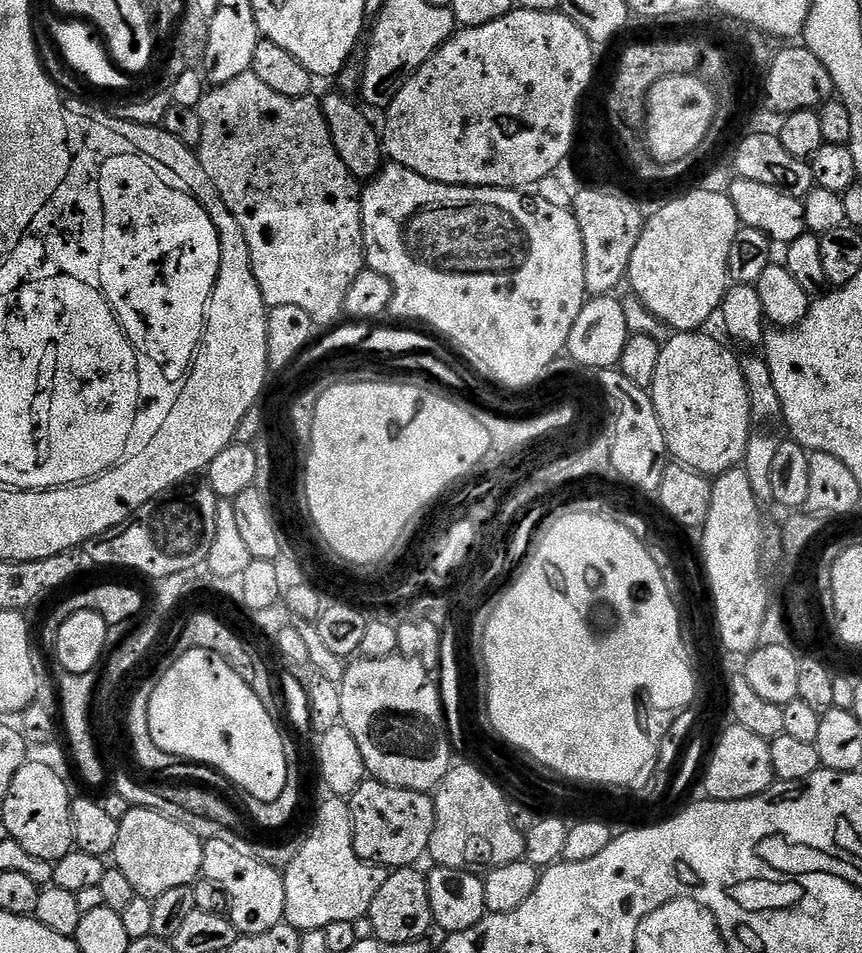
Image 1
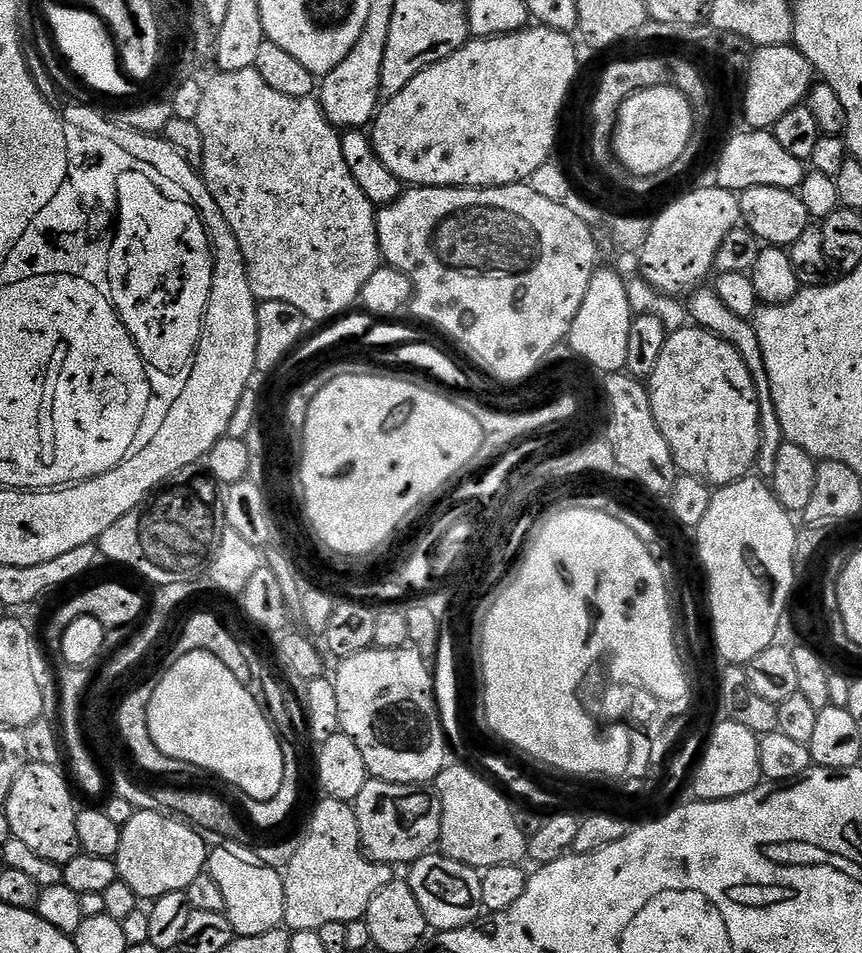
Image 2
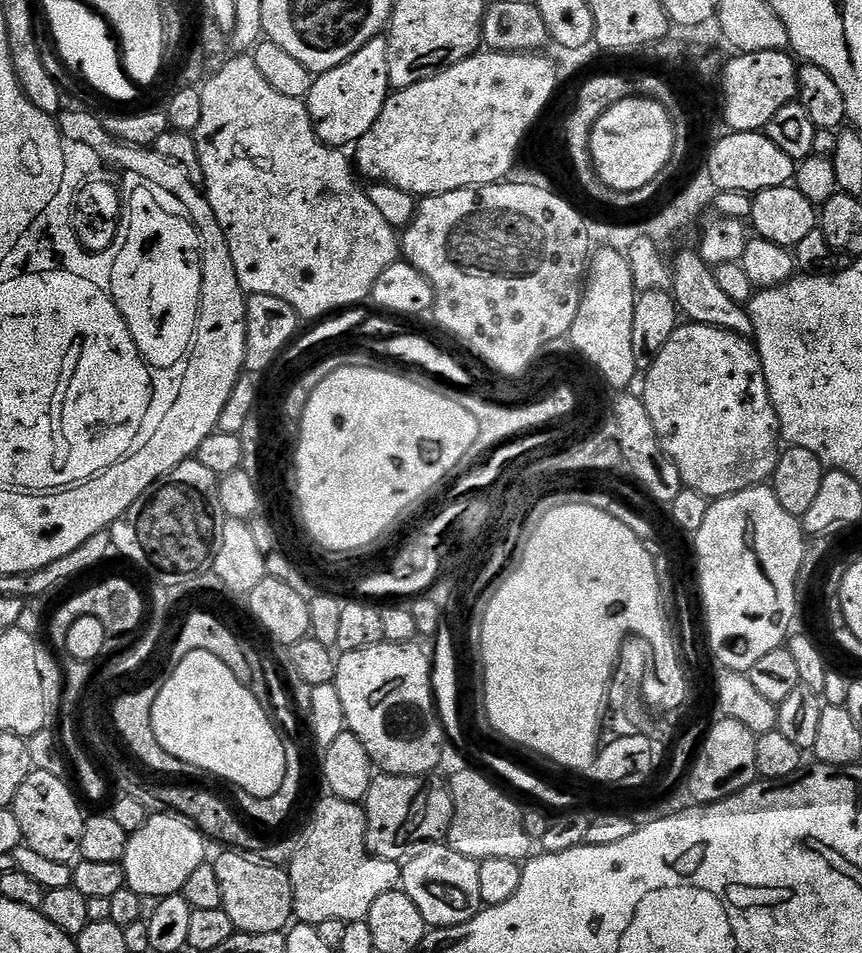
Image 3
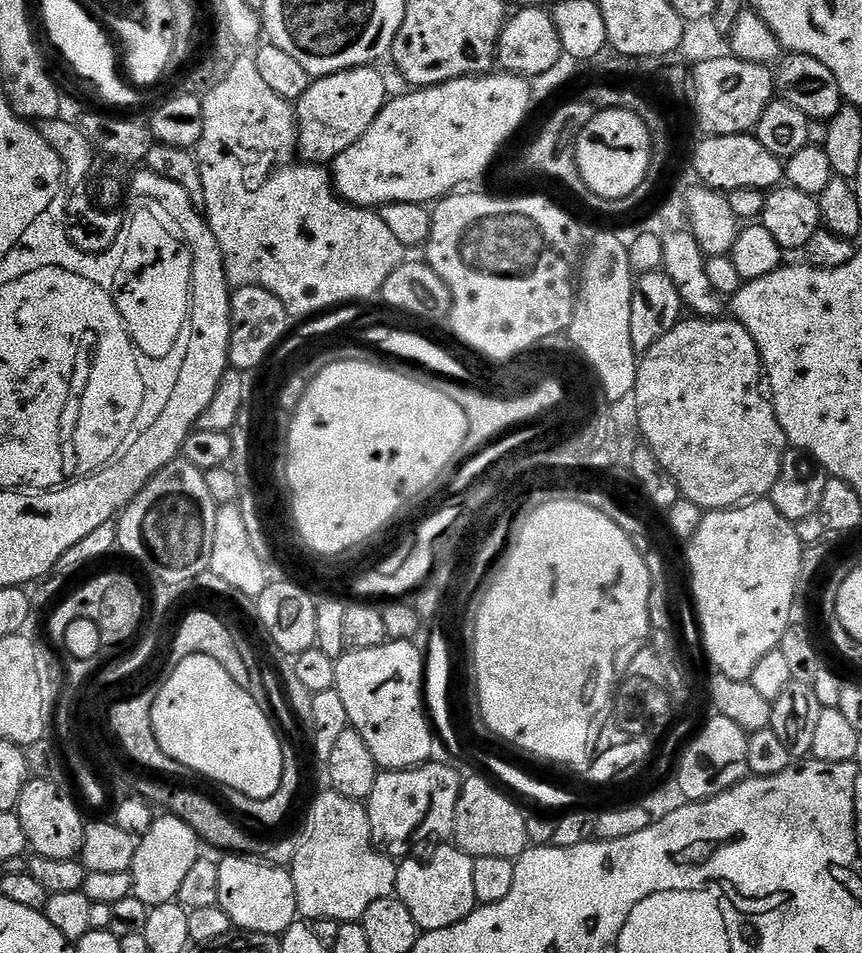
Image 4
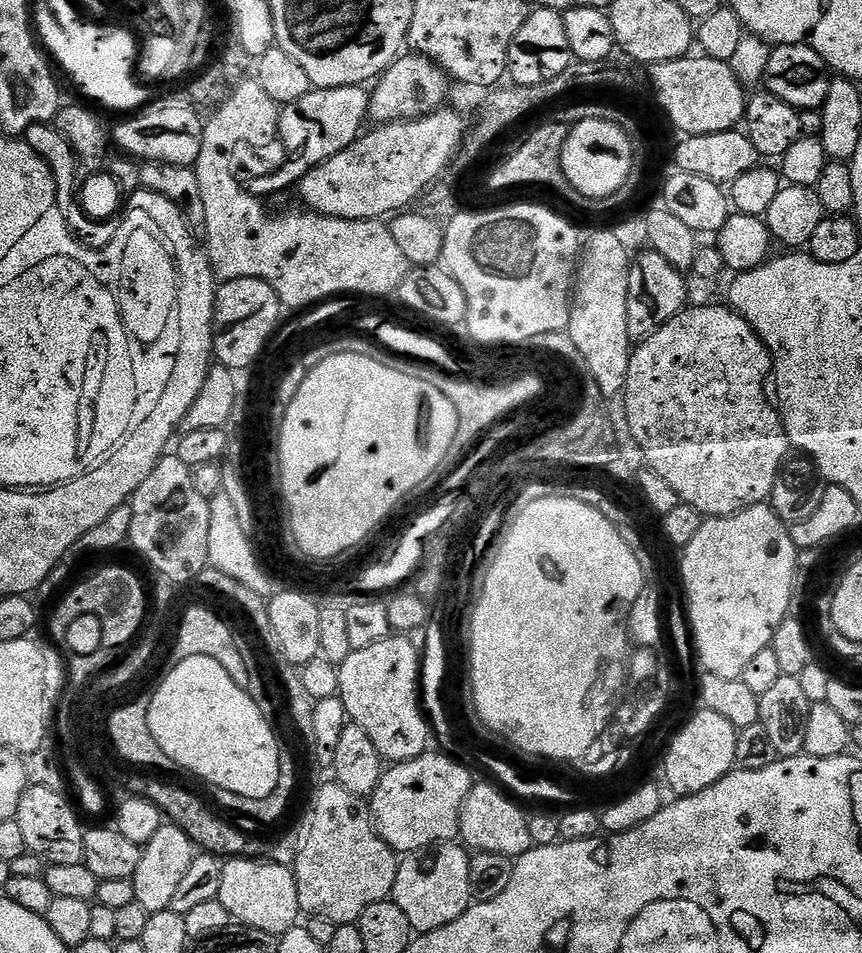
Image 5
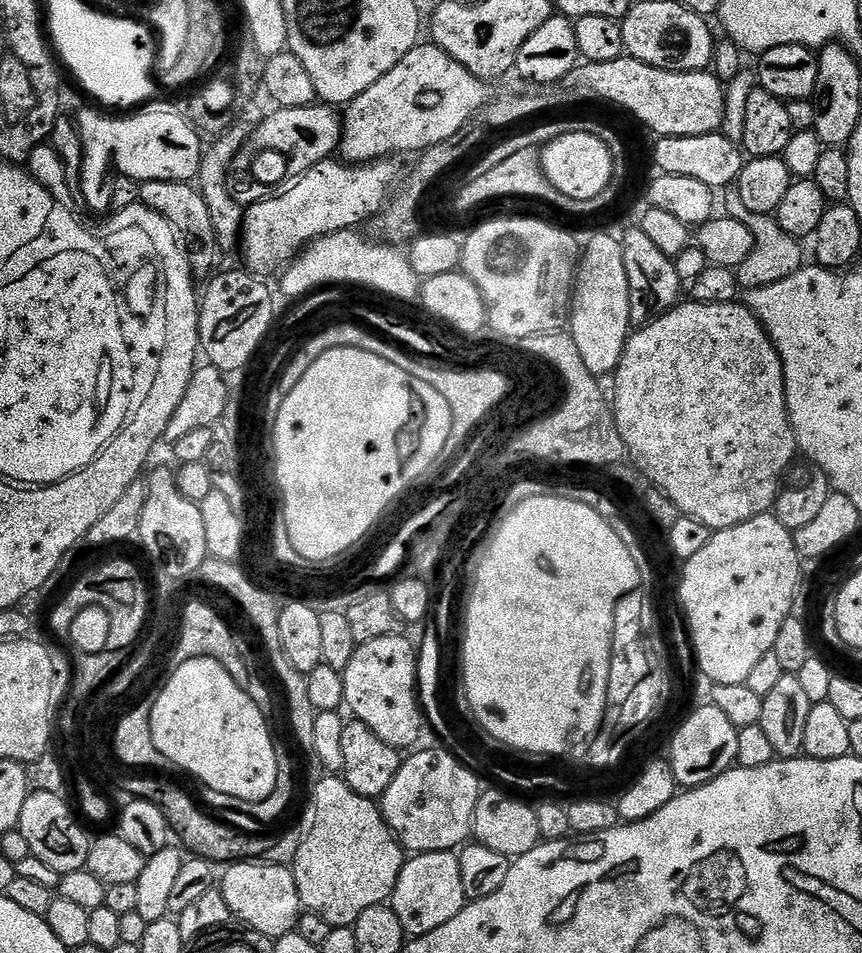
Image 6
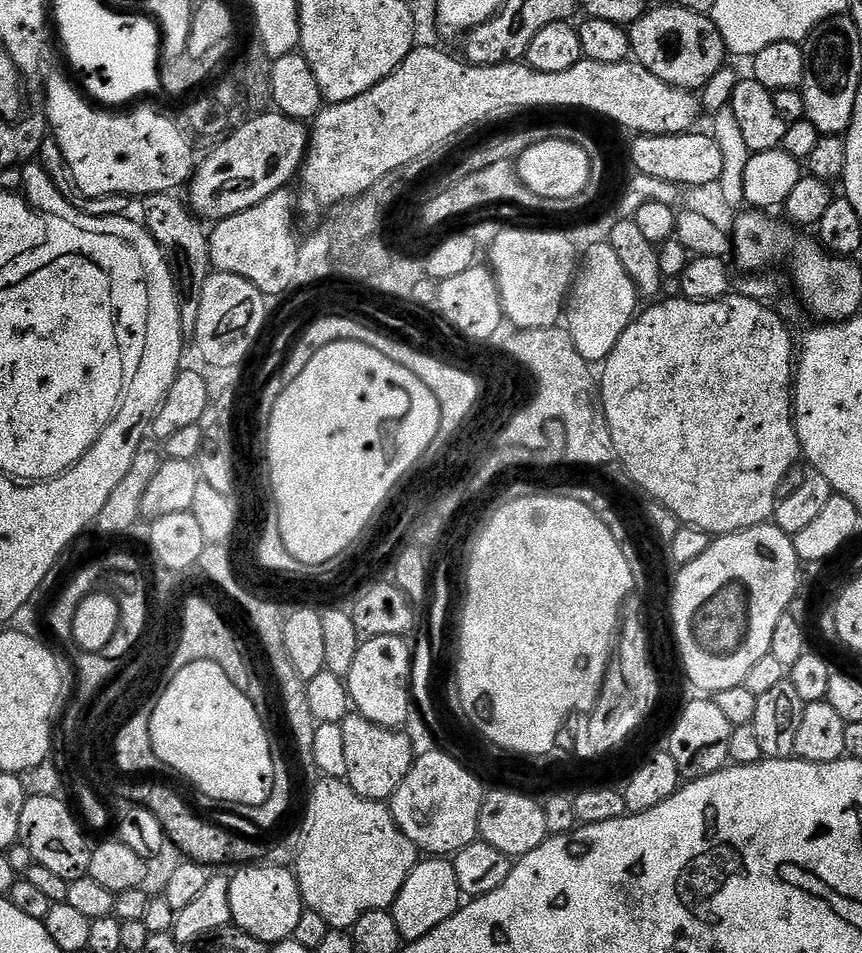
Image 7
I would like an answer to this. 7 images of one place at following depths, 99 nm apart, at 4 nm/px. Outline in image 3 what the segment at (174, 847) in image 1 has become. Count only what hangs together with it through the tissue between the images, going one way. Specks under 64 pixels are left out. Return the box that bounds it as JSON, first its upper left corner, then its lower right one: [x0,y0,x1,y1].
[122,814,206,898]

